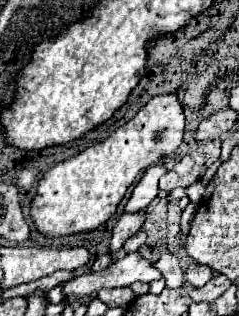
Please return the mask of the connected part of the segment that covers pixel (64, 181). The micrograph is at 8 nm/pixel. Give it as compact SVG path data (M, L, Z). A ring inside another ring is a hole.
M176 94L154 96L124 126L116 128L110 138L96 142L80 154L58 162L44 174L32 200L32 220L44 236L68 236L94 230L104 224L118 208L128 186L148 166L172 154L182 144L184 110Z

